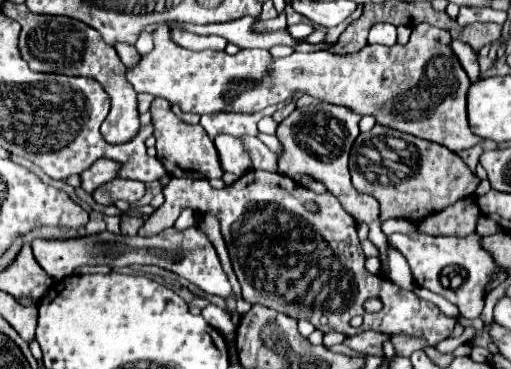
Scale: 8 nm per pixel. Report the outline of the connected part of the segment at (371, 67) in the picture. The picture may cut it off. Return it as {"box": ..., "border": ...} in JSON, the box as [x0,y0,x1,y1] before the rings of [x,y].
{"box":[126,23,482,151],"border":[[[420,23],[412,29],[410,40],[408,45],[396,45],[396,47],[384,47],[384,45],[368,45],[364,47],[364,51],[356,53],[356,55],[332,55],[328,51],[314,51],[314,53],[292,53],[290,57],[284,57],[284,59],[274,59],[266,49],[240,49],[236,55],[228,55],[226,51],[188,51],[184,47],[178,47],[176,43],[170,41],[168,37],[168,27],[160,27],[156,33],[154,33],[154,49],[142,57],[142,61],[132,67],[128,73],[126,73],[126,79],[132,83],[132,87],[138,91],[138,93],[152,93],[154,97],[164,97],[168,99],[170,103],[178,103],[186,113],[198,113],[198,115],[214,115],[214,113],[254,113],[254,111],[262,111],[262,109],[283,103],[292,97],[292,93],[296,89],[300,91],[306,91],[308,95],[316,97],[316,99],[322,99],[326,103],[334,103],[334,105],[346,105],[350,107],[352,111],[358,111],[360,115],[374,115],[378,119],[380,125],[386,125],[386,127],[392,127],[392,129],[398,129],[398,131],[404,131],[404,133],[410,133],[414,137],[420,137],[420,139],[426,139],[426,141],[432,141],[432,143],[440,143],[440,145],[446,145],[450,151],[462,151],[462,149],[468,149],[468,147],[474,147],[476,143],[480,143],[482,139],[476,137],[470,127],[468,127],[468,117],[466,117],[466,91],[470,87],[470,79],[466,75],[466,71],[462,69],[458,57],[454,55],[454,51],[450,49],[450,43],[452,43],[452,37],[446,29],[440,29],[440,27],[434,27],[434,25],[428,25],[428,23]]]}

